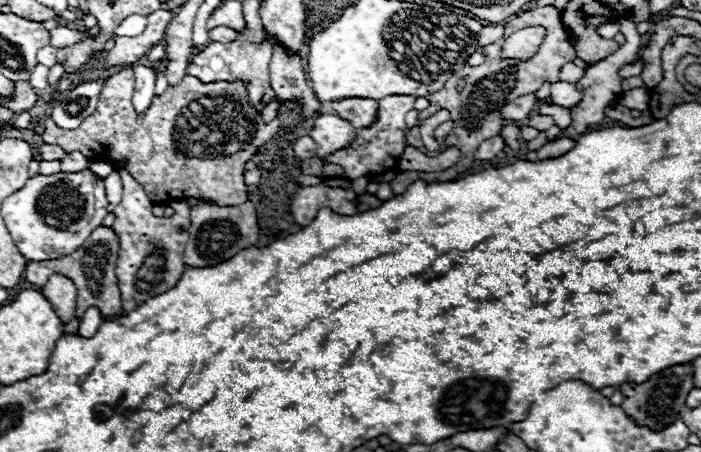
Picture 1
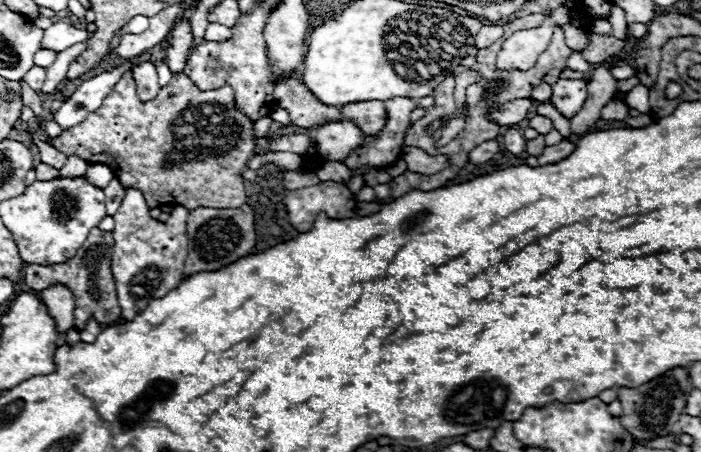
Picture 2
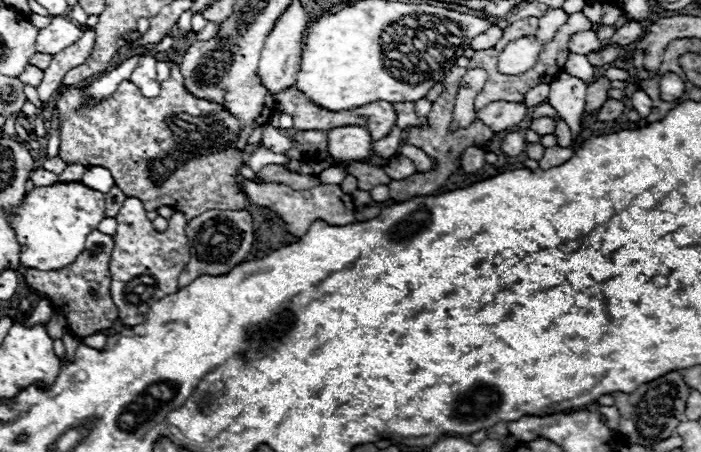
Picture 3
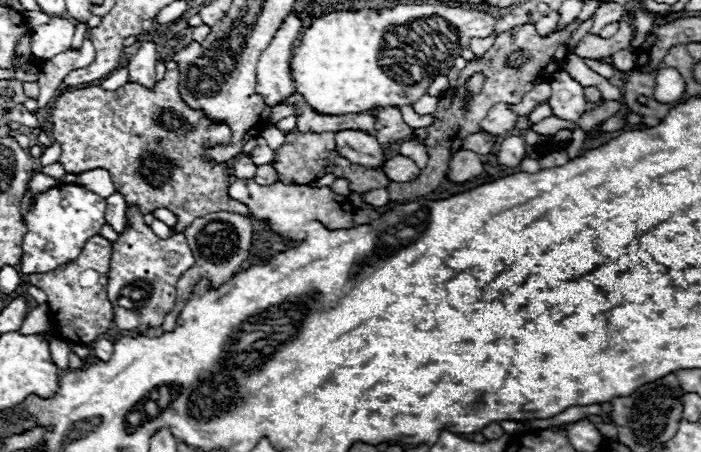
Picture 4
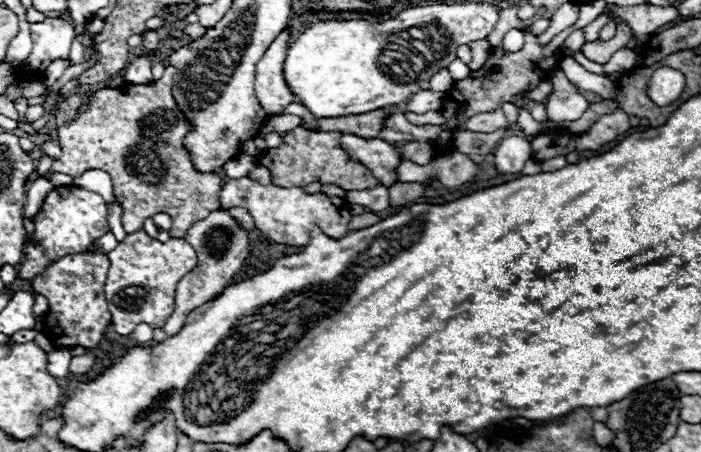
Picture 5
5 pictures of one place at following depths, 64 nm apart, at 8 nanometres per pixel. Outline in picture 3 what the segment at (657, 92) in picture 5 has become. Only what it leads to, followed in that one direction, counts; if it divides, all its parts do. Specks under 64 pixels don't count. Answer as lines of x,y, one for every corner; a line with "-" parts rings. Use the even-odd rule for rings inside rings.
666,74
660,80
660,98
666,102
678,100
684,94
684,82
676,74

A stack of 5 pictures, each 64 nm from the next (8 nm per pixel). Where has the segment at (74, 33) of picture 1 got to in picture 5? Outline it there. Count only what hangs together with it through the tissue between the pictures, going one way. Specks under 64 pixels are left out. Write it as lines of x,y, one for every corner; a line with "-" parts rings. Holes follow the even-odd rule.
48,18
40,24
30,24
34,48
30,56
18,66
18,72
40,78
46,66
56,58
68,58
74,40
74,26
64,18

